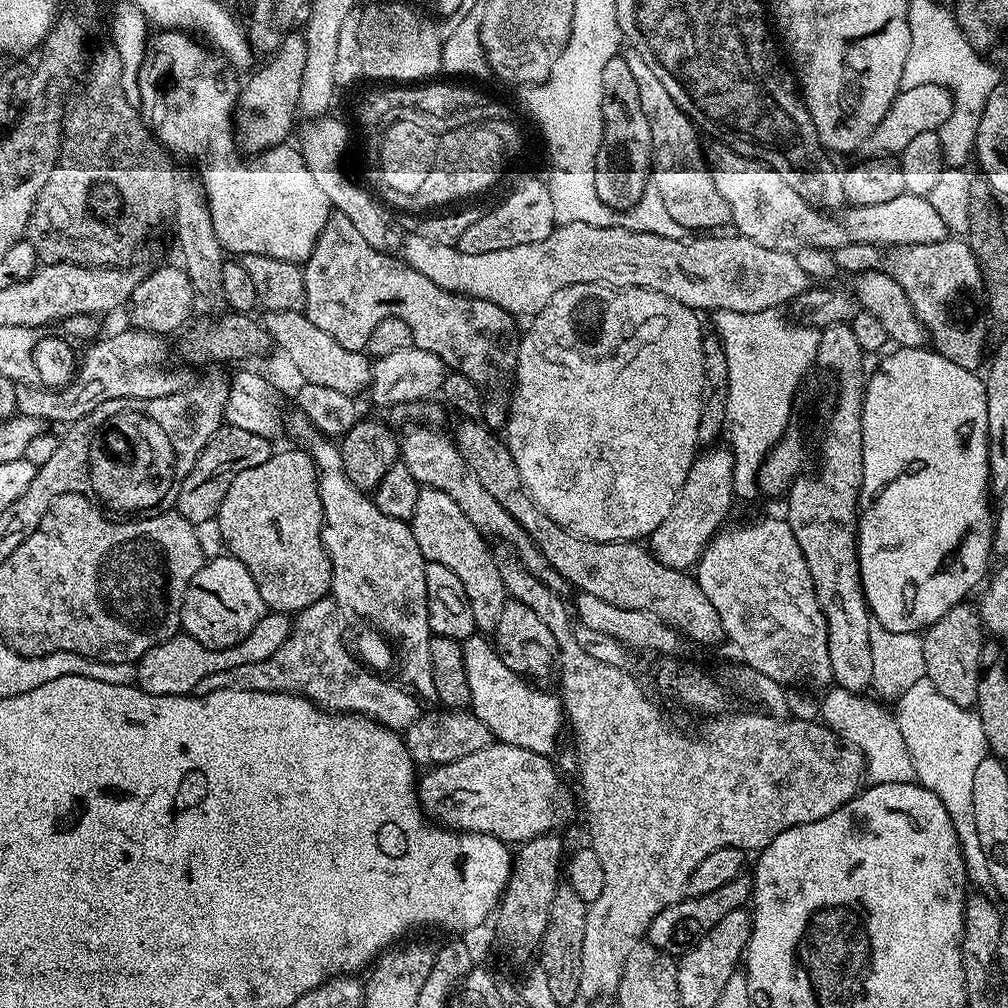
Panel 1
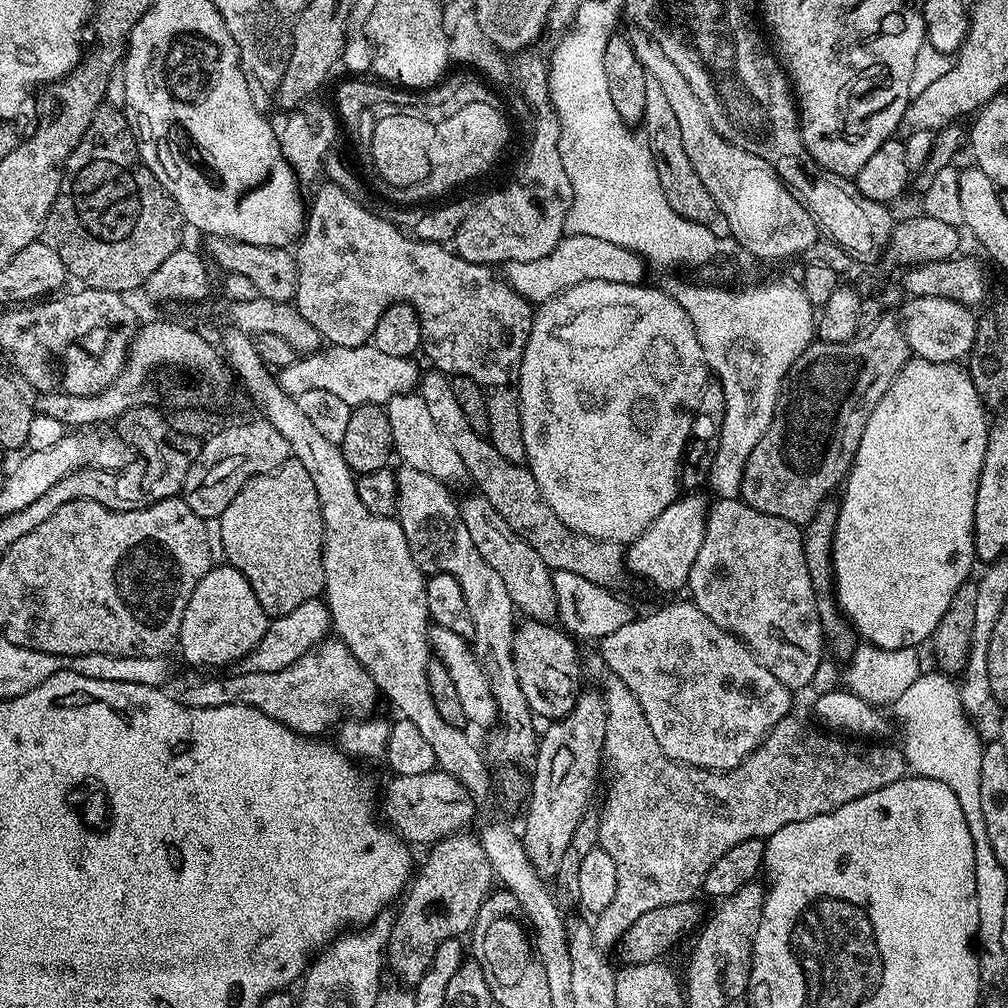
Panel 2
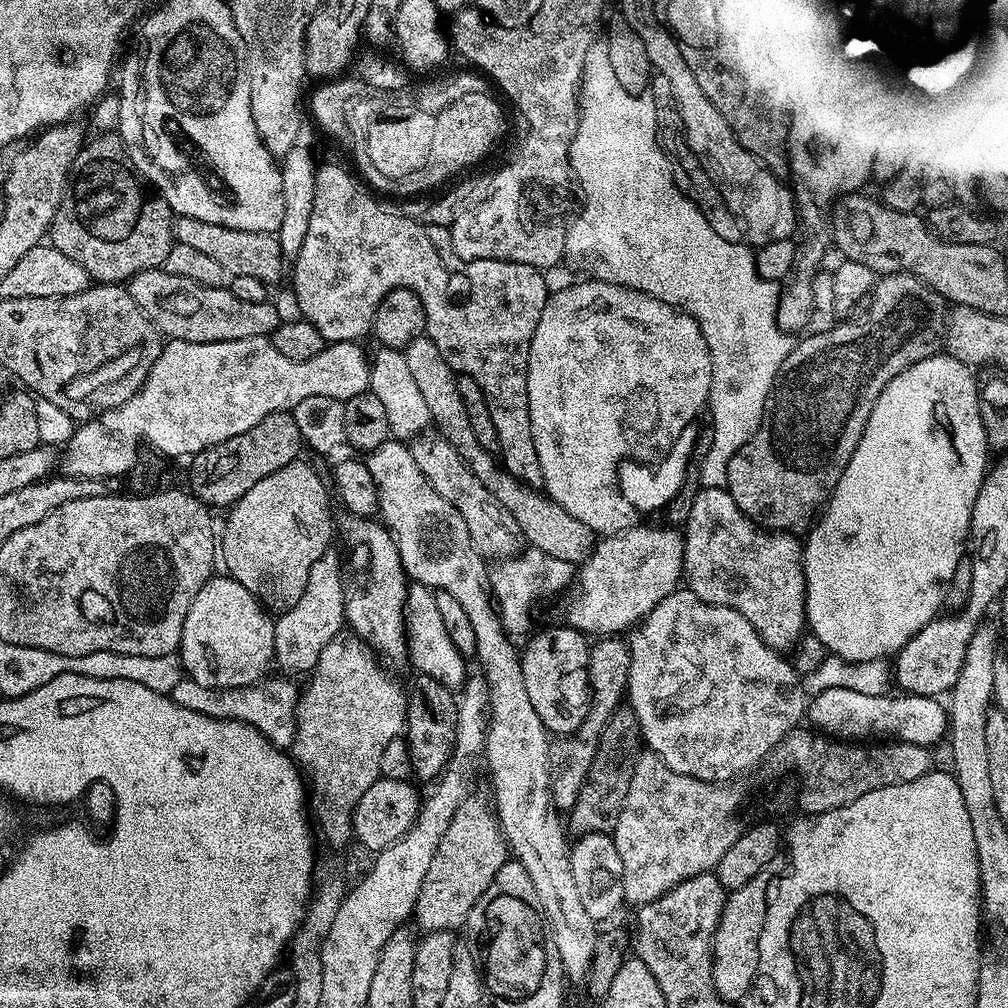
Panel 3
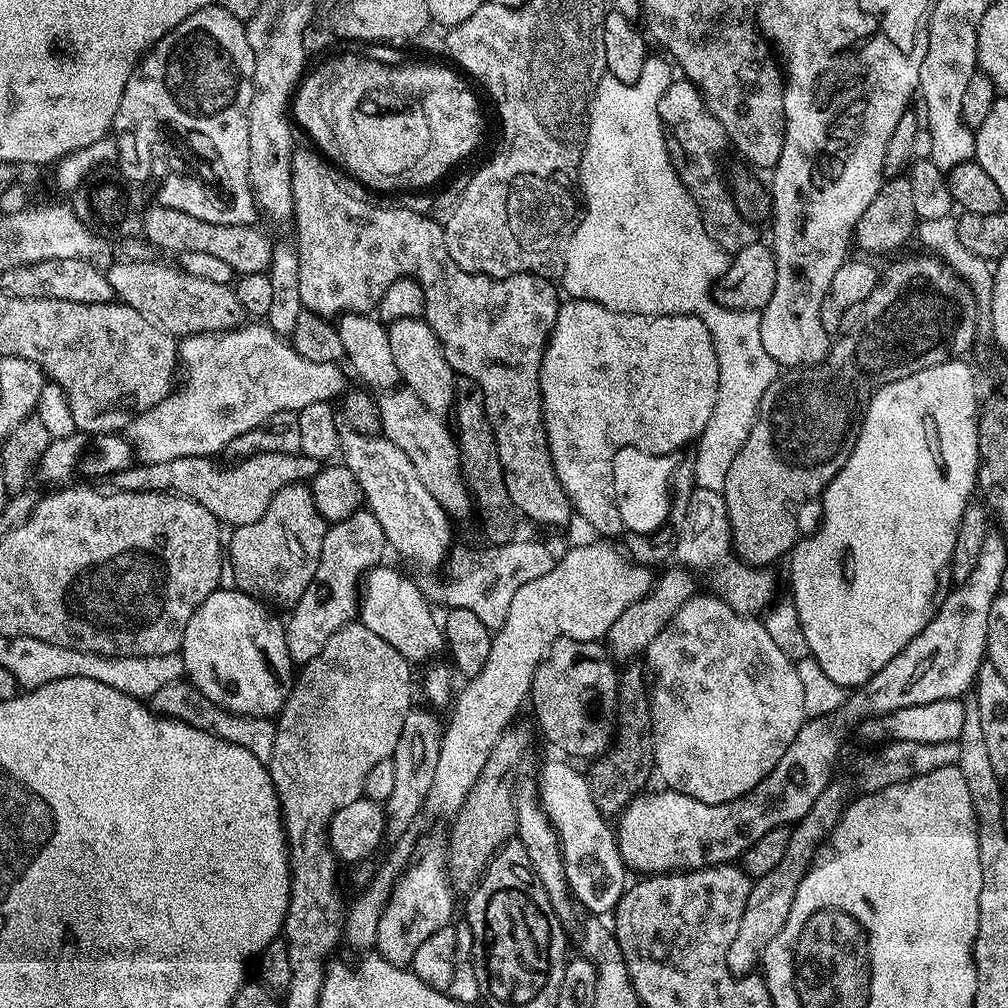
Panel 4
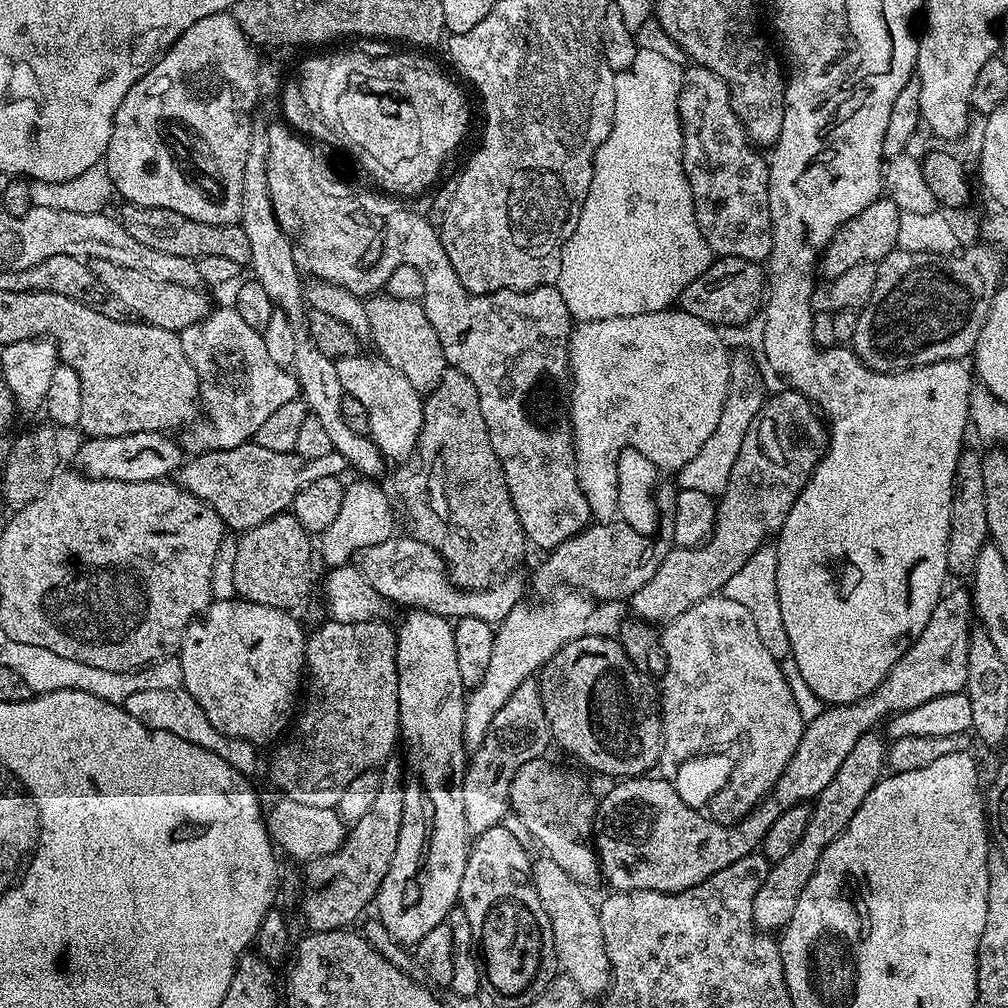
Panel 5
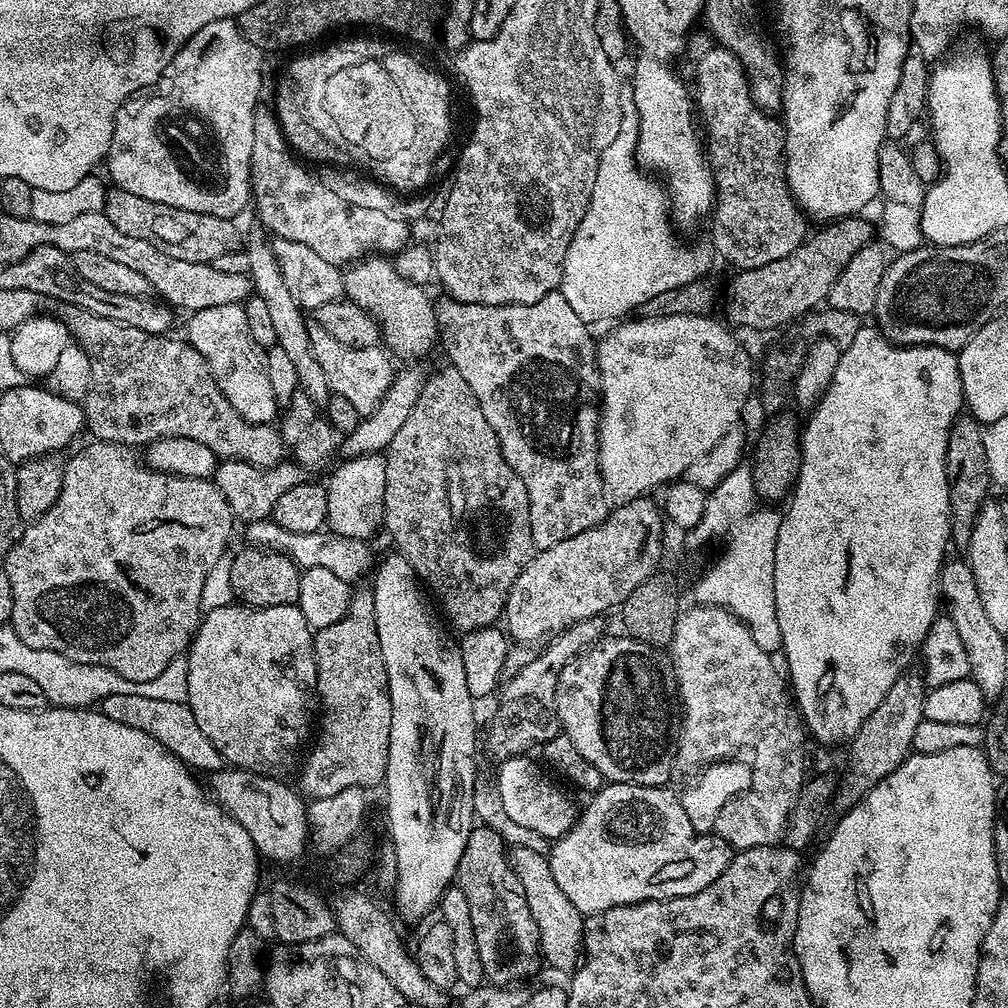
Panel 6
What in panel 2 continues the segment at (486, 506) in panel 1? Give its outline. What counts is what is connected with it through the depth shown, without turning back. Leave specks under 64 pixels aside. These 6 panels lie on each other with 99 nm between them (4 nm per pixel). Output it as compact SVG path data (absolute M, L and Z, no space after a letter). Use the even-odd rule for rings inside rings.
M419 391L403 392L390 398L386 405L390 418L390 434L395 455L400 456L400 464L406 468L422 470L430 478L440 480L443 484L455 486L468 480L468 471L462 458L452 449L451 443L438 431L438 426L431 416L426 402L422 402Z

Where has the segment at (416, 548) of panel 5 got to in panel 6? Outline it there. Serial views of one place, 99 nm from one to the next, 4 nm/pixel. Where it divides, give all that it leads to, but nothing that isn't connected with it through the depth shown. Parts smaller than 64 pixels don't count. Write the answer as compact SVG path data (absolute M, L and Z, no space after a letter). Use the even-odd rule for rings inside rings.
M269 518L266 520L253 520L247 525L248 528L244 532L244 536L249 545L254 548L266 548L270 552L281 552L284 556L289 556L294 561L297 568L303 570L305 568L325 568L331 570L334 574L338 574L338 578L355 582L363 572L371 573L374 568L374 560L372 564L372 548L371 543L359 540L356 536L343 536L331 530L321 530L311 532L310 534L294 534L294 530L286 530L281 524L277 524L275 520Z

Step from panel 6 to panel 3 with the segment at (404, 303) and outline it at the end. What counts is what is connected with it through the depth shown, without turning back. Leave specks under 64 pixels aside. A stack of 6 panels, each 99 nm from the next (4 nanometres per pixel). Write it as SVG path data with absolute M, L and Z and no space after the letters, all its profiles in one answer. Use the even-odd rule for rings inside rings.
M426 334L419 336L414 342L410 342L408 347L403 349L406 358L406 366L410 366L410 374L414 377L414 383L418 385L418 390L422 394L422 399L426 401L426 406L432 415L432 424L435 431L443 436L450 446L458 450L461 458L468 462L468 469L514 514L514 522L522 530L524 540L529 545L538 550L543 550L550 554L550 558L558 558L561 562L570 562L573 566L584 563L588 553L594 547L594 534L578 518L572 514L566 514L558 502L548 499L541 491L528 487L521 480L515 480L494 459L493 453L486 451L474 438L474 430L470 426L470 418L466 415L466 406L462 402L462 394L458 394L457 373L453 372L452 367L442 358L438 346ZM493 460L493 461L492 461Z

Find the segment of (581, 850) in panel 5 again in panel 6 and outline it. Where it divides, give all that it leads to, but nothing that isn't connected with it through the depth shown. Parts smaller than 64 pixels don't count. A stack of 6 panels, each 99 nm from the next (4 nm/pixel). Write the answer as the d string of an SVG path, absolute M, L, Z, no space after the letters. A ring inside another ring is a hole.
M527 755L510 756L501 759L500 769L496 772L494 787L500 795L500 801L506 814L518 822L518 826L526 826L526 830L534 830L534 834L542 834L549 842L555 842L572 829L578 815L578 808L560 788L555 788L544 777L545 769L528 760Z

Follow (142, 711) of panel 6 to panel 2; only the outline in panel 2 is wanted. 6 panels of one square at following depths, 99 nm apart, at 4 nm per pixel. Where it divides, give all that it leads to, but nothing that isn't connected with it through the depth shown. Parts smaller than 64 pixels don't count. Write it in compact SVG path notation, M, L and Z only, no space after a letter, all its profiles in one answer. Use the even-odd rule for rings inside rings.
M339 638L321 640L309 652L302 654L302 658L298 658L296 662L286 666L286 670L278 670L270 674L237 671L235 675L224 676L221 680L204 680L201 684L190 685L182 693L184 704L195 708L249 704L262 710L262 714L282 722L286 728L299 732L303 736L316 738L321 735L320 731L323 728L328 727L334 720L339 721L341 719L340 711L348 711L347 715L352 718L368 718L375 713L372 711L376 708L376 700L378 701L374 678L370 678L370 674L361 666L358 658L354 658L354 654Z

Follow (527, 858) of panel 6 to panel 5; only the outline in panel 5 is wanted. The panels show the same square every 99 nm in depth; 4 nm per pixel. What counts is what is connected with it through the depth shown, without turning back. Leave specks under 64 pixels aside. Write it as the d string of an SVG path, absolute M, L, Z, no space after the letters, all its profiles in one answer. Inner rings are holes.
M547 854L533 859L530 864L532 885L538 894L538 902L542 902L542 910L546 910L546 918L550 918L550 930L554 934L554 950L556 963L563 975L574 978L578 990L586 998L603 997L608 991L608 981L612 967L604 949L602 924L599 907L587 896L585 885L578 883L554 858Z

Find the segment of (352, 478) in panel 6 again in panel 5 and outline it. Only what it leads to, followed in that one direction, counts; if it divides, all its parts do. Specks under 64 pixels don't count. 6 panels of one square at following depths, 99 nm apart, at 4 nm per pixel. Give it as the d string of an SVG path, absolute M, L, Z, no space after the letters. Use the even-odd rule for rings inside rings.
M356 478L353 484L349 483L344 489L342 506L334 522L326 526L324 532L318 536L318 556L328 563L329 569L347 565L348 560L374 546L378 542L386 542L394 534L392 528L392 508L388 505L388 496L379 488L377 481L372 478Z

